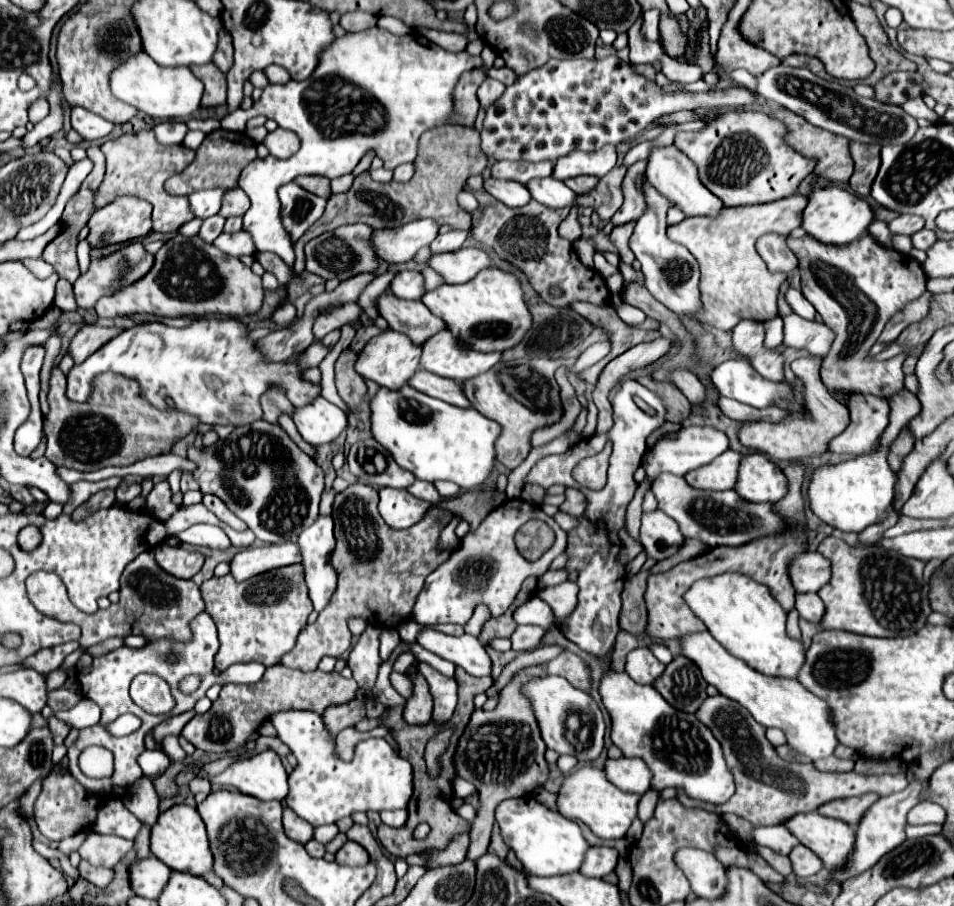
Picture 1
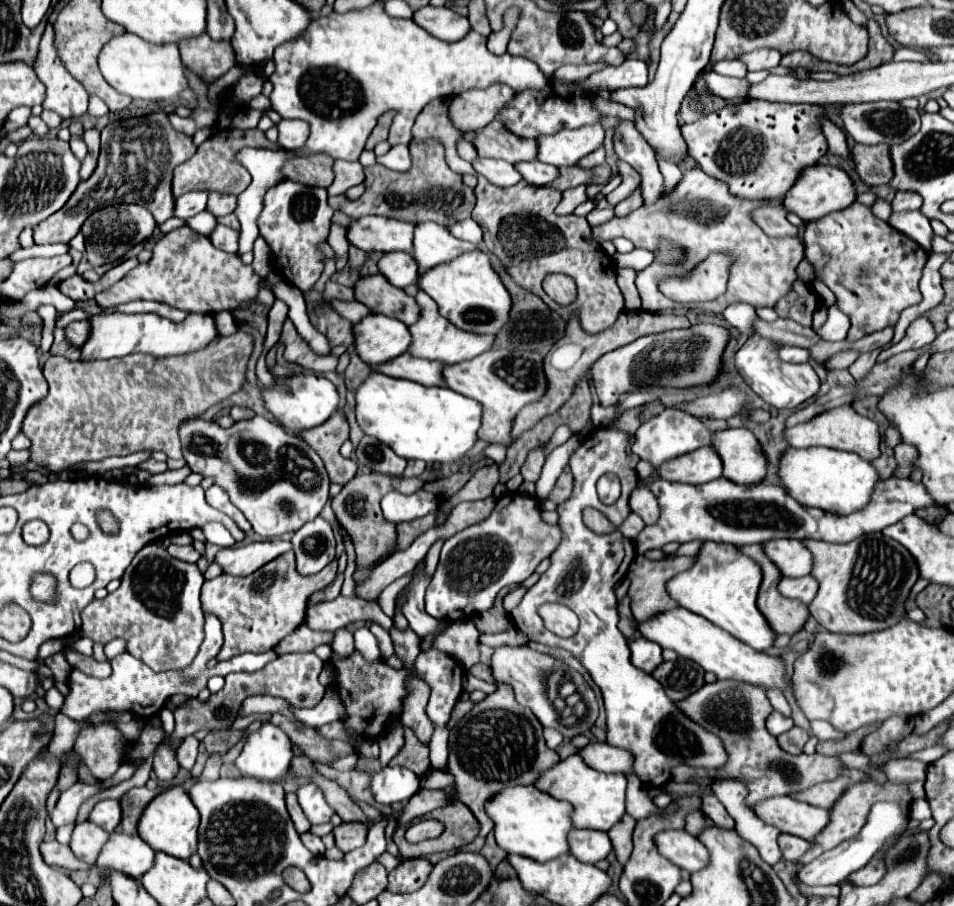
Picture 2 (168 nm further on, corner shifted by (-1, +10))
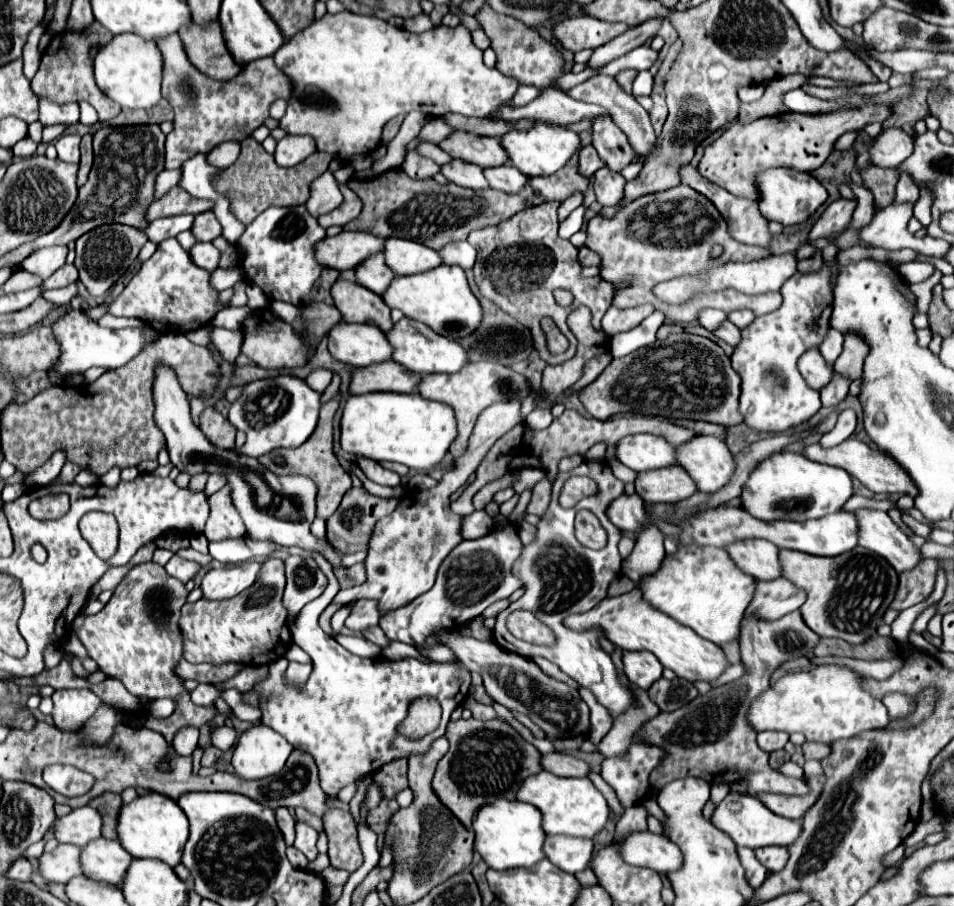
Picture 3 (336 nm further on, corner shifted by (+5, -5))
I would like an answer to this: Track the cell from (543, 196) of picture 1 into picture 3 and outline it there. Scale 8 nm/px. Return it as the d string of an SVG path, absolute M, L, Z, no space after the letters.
M507 166L507 168L489 168L489 170L483 170L485 172L485 178L489 180L491 188L495 190L503 190L503 192L509 192L509 194L517 194L525 188L527 184L527 176L521 174L515 166Z

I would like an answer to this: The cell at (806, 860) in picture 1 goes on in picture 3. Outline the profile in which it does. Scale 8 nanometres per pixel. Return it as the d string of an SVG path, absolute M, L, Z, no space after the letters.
M767 846L767 848L759 848L755 852L757 852L757 858L761 860L761 864L765 864L765 868L769 872L783 870L789 860L789 850L781 848L781 846Z

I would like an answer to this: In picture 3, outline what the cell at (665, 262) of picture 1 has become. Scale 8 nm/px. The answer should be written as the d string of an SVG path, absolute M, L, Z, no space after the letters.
M593 120L593 146L611 172L621 172L635 158L635 152L623 130L609 120Z

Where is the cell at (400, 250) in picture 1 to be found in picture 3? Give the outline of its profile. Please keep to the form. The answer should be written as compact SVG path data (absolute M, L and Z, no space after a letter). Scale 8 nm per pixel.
M341 232L339 236L325 238L317 246L317 260L327 268L339 272L355 268L365 262L369 256L383 252L385 240L371 232Z

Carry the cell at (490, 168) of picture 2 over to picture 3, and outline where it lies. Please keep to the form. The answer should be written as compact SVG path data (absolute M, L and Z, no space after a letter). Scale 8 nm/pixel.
M453 160L451 164L441 166L441 174L463 188L471 188L471 190L487 190L489 182L483 176L483 168L477 168L473 164L465 164L463 160Z

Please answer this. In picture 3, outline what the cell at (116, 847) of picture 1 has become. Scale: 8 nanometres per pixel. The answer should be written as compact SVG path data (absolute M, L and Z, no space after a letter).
M59 844L51 854L41 854L39 872L49 882L67 884L73 876L81 876L81 846Z

